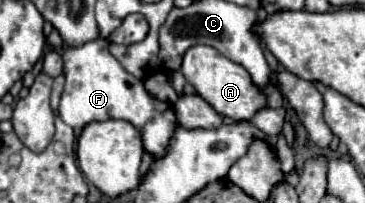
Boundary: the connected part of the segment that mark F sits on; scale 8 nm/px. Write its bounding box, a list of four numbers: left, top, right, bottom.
[59,39,177,159]

